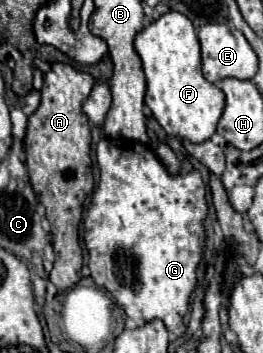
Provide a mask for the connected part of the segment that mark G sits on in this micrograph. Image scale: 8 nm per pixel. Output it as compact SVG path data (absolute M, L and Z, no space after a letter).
M103 137L97 143L97 163L101 179L83 223L91 277L99 287L105 287L115 297L117 305L137 325L161 319L169 333L181 337L185 333L183 315L189 309L189 297L197 285L197 267L205 253L205 181L197 169L187 175L169 175L167 167L157 159L149 145L129 139Z

